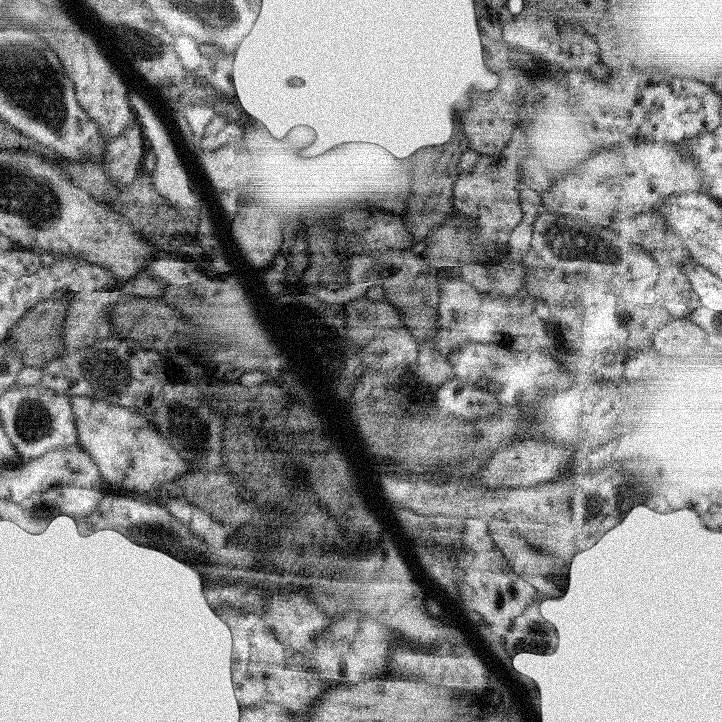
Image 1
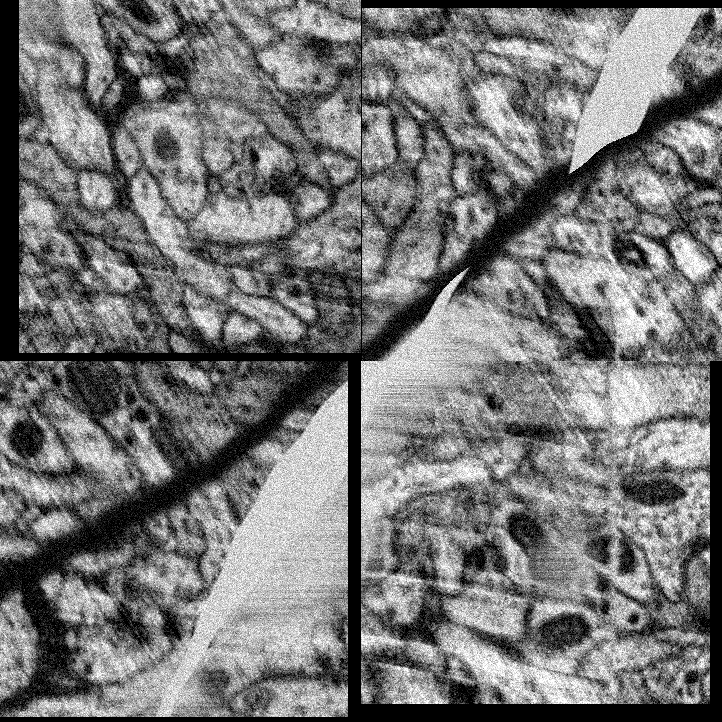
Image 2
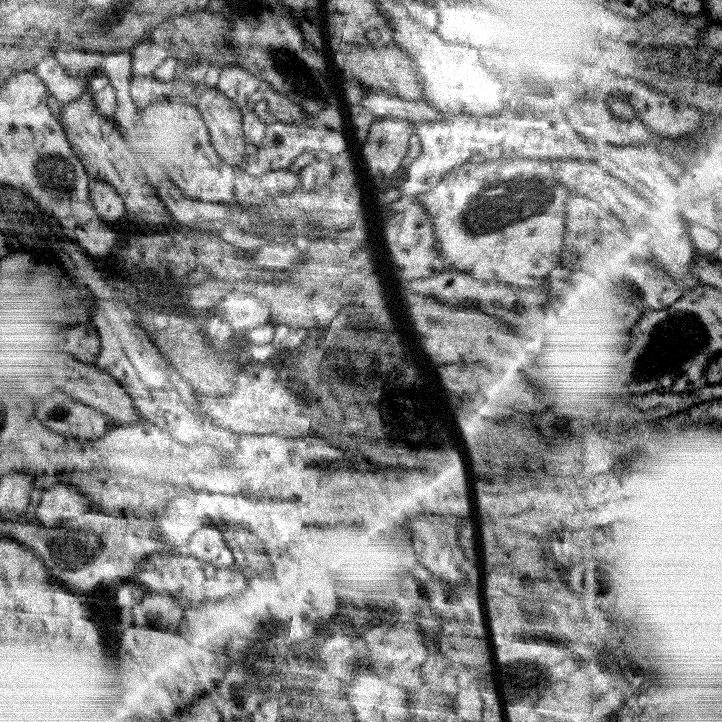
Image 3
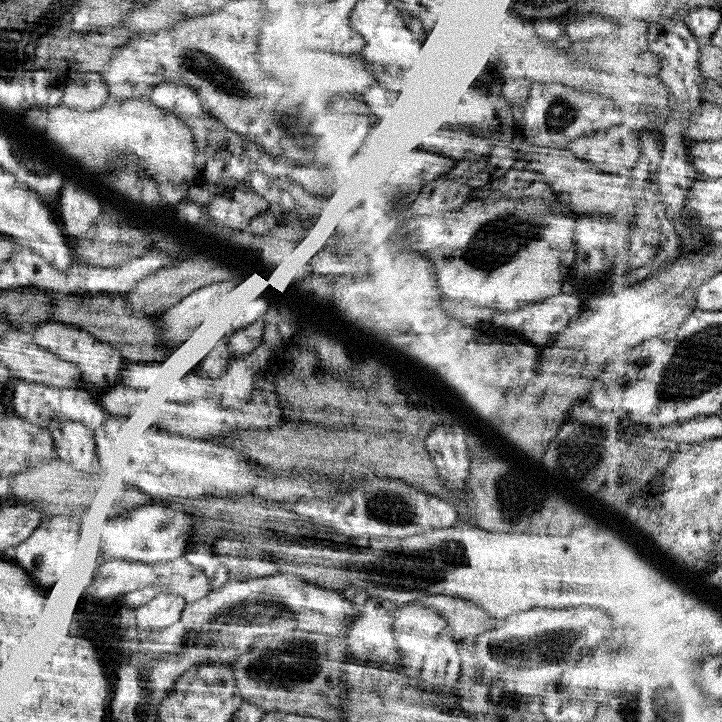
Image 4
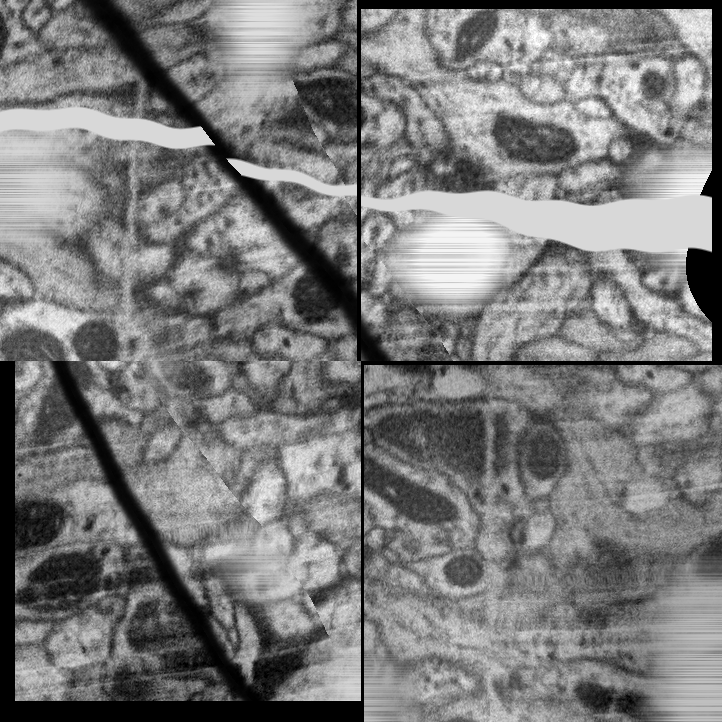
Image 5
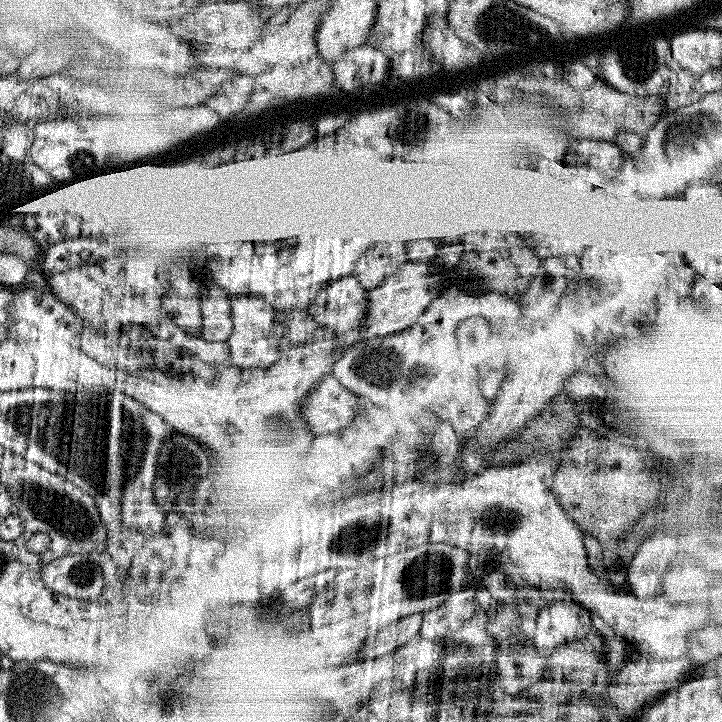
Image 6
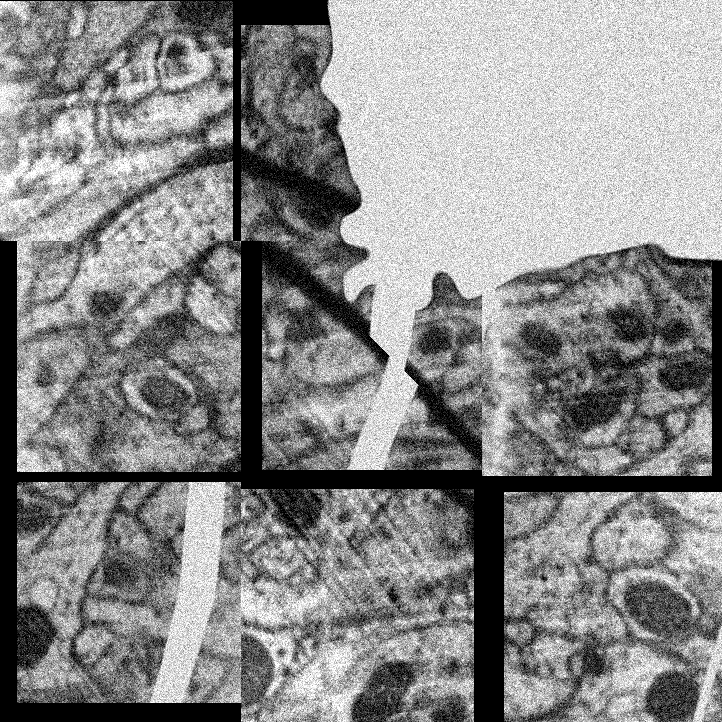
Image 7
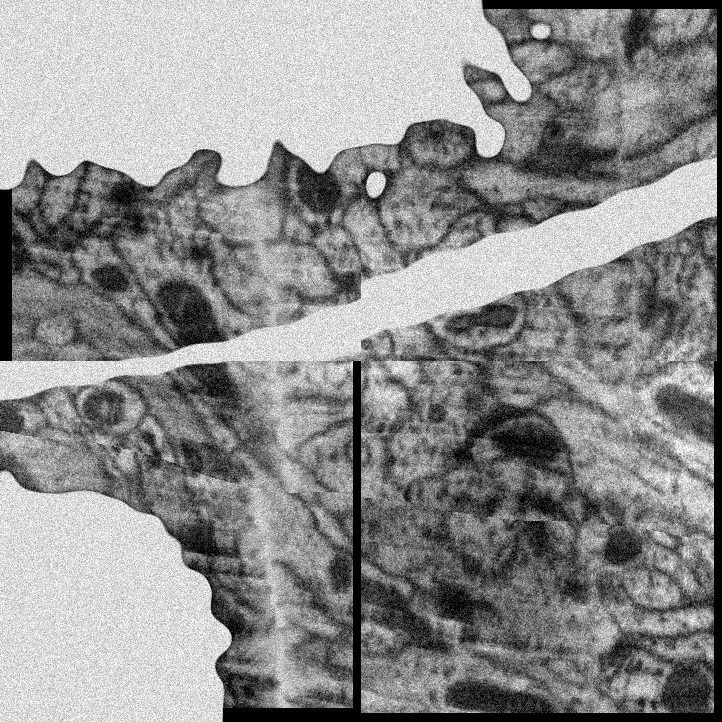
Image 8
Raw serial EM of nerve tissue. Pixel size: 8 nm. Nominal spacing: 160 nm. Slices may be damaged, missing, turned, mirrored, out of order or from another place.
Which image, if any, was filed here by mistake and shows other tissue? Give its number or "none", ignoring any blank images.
none

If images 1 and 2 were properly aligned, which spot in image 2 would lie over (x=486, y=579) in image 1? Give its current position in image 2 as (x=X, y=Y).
(x=524, y=547)

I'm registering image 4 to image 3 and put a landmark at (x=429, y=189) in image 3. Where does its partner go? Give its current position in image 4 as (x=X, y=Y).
(x=447, y=216)

